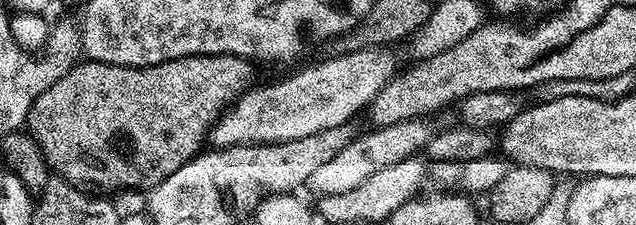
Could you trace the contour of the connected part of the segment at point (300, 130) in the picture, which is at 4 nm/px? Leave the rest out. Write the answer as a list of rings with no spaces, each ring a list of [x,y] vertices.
[[[390,47],[362,48],[356,52],[350,52],[344,56],[328,55],[328,60],[320,64],[311,64],[276,84],[263,84],[252,86],[220,115],[215,121],[215,127],[209,133],[210,143],[214,147],[231,148],[234,144],[284,144],[297,138],[309,138],[309,134],[317,134],[321,130],[329,130],[333,126],[339,126],[354,121],[354,116],[359,111],[366,109],[371,100],[379,91],[397,75],[395,68],[395,56]]]

